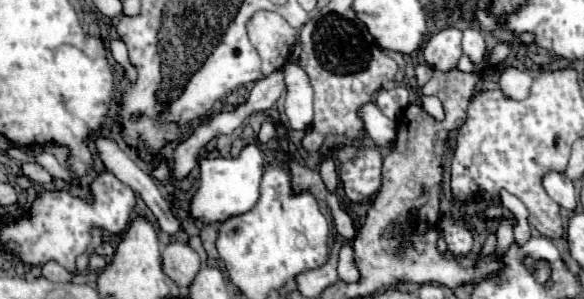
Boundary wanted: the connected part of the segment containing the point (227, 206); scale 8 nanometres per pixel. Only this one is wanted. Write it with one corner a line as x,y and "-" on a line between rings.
247,144
237,158
203,158
199,160
199,190
191,200
191,216
201,218
205,224
227,220
231,216
249,212
259,200
259,184
265,172
261,146

